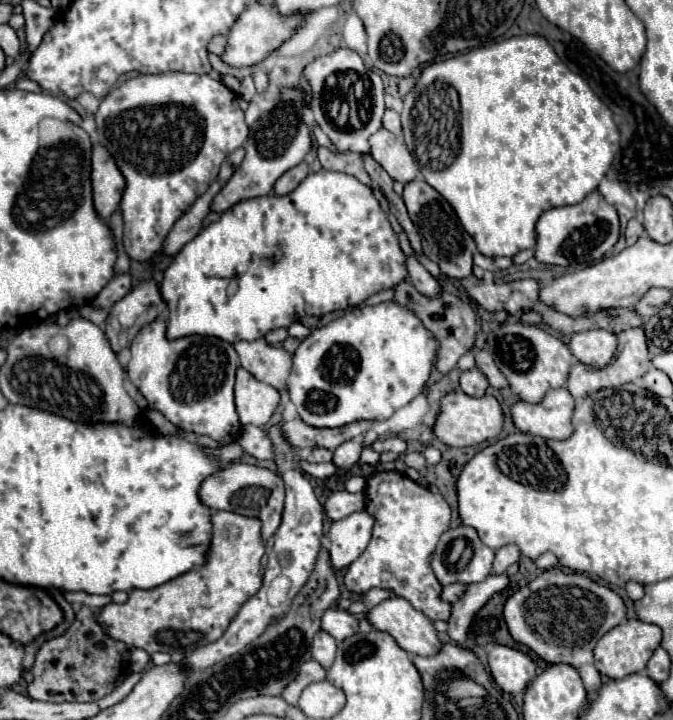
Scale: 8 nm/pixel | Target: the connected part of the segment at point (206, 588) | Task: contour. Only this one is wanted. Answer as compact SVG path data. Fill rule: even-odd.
M214 511L210 515L212 521L212 539L210 547L206 553L206 561L176 579L170 579L168 583L162 583L154 589L132 589L128 593L126 603L114 603L110 601L104 605L96 619L100 625L104 625L106 635L110 635L114 641L122 641L128 647L140 647L148 651L150 655L156 651L170 653L172 657L176 655L190 655L198 647L204 647L226 631L230 621L236 617L240 607L260 589L260 557L264 553L264 543L260 539L260 521L258 519L248 519L230 511Z

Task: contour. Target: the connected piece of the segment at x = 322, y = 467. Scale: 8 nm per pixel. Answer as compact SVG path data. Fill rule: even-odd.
M302 457L300 465L302 465L302 469L304 469L306 473L310 473L312 477L320 477L320 479L330 477L330 475L334 475L334 473L336 473L336 467L334 467L332 463L320 463L320 465L312 465L312 463L306 463L306 461L304 461L304 457Z

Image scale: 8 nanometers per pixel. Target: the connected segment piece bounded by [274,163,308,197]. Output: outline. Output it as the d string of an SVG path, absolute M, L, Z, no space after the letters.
M300 163L300 165L288 169L288 171L276 181L276 185L274 185L274 195L280 195L280 197L282 197L282 195L292 193L306 177L308 177L308 165L306 165L306 163Z

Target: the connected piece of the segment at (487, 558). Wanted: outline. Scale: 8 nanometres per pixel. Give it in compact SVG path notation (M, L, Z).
M458 525L456 529L448 529L442 533L442 537L436 545L436 551L432 555L430 567L436 575L436 579L440 581L440 585L452 585L452 583L470 585L476 581L484 581L490 575L492 561L494 561L494 551L478 539L476 531L472 527Z

